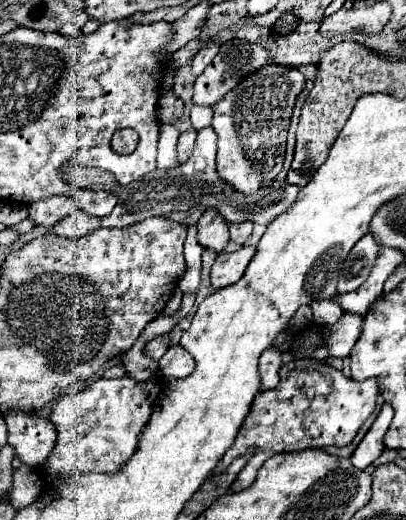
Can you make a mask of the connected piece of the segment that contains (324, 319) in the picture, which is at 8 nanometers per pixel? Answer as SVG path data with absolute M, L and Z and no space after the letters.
M321 300L321 302L317 302L317 304L311 306L311 308L313 308L315 322L317 322L319 326L335 324L335 322L341 318L341 314L343 314L341 306L337 306L333 300Z

